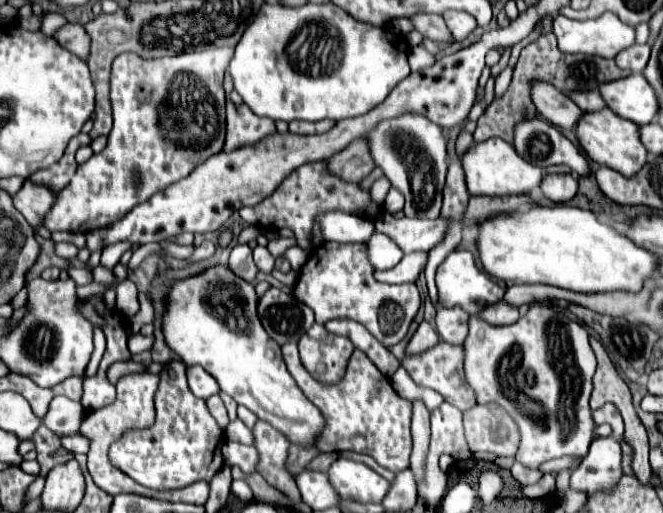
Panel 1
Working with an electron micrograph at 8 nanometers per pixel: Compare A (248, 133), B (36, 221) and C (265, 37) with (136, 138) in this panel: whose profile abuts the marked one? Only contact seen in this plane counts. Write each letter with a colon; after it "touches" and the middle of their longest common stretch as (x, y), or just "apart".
A: touches (225, 124)
B: touches (50, 209)
C: touches (230, 59)

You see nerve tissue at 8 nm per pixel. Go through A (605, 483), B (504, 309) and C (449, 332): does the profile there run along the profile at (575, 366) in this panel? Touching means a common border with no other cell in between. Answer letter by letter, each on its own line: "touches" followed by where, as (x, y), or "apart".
A: touches (588, 448)
B: touches (498, 325)
C: touches (468, 330)

